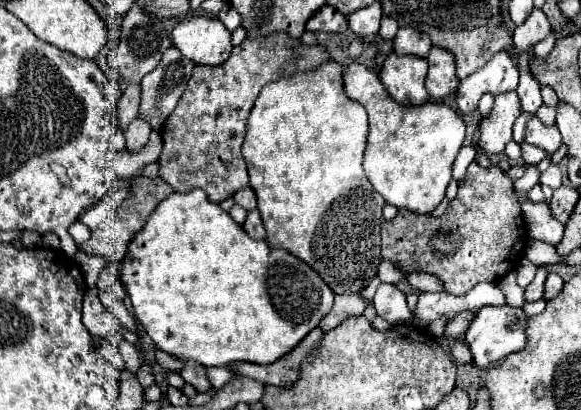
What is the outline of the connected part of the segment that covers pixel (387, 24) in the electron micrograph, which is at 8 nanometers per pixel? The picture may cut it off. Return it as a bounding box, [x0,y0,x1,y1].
[379,16,399,40]

